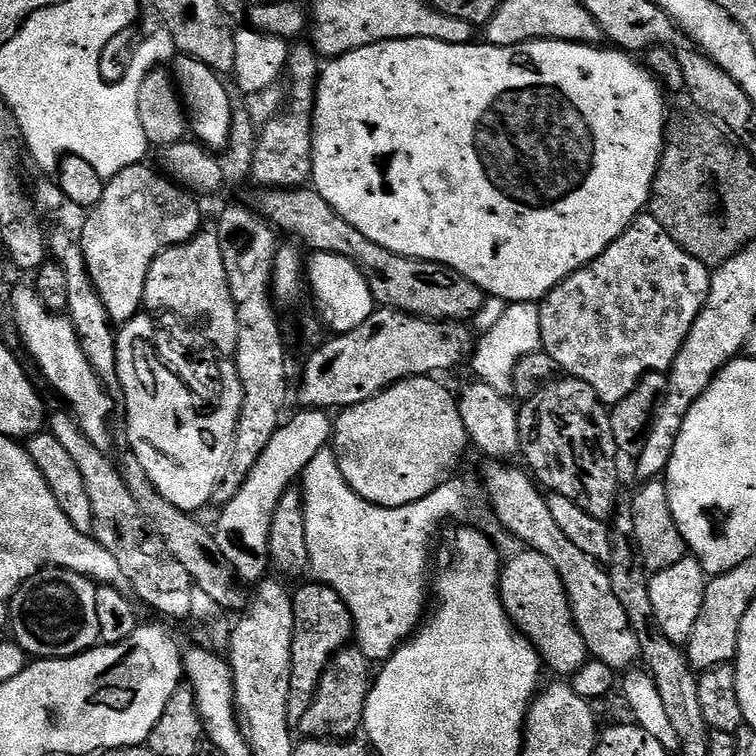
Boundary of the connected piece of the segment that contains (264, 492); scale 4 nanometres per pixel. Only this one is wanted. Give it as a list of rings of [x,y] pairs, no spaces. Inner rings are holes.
[[[300,410],[297,413],[297,416],[289,415],[281,423],[266,450],[262,450],[262,458],[258,458],[254,470],[250,470],[242,490],[238,490],[238,494],[219,509],[220,517],[214,523],[216,541],[218,546],[222,546],[222,554],[226,554],[226,562],[235,568],[237,580],[248,586],[269,575],[270,522],[274,518],[274,510],[278,510],[282,494],[295,485],[292,484],[295,480],[297,483],[303,477],[304,468],[310,466],[314,454],[329,447],[332,439],[334,420],[327,411]]]

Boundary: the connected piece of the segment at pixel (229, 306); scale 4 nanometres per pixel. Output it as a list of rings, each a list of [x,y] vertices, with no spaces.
[[[201,230],[193,240],[167,248],[154,258],[150,274],[146,274],[144,308],[152,314],[176,315],[200,336],[204,335],[222,355],[231,357],[235,353],[238,346],[238,314],[230,294],[230,282],[216,231]]]

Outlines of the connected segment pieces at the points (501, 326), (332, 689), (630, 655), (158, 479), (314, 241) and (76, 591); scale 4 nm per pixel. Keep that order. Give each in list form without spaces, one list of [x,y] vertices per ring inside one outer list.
[[[509,303],[506,314],[502,314],[502,319],[495,324],[494,330],[483,333],[475,345],[470,357],[470,364],[476,371],[475,379],[486,386],[494,386],[494,390],[511,397],[514,366],[518,366],[518,362],[526,358],[526,354],[534,354],[541,351],[541,348],[539,303]]]
[[[349,646],[341,650],[326,666],[320,684],[316,687],[314,698],[310,702],[306,714],[302,714],[302,722],[298,725],[299,735],[309,740],[345,740],[355,737],[357,735],[356,731],[358,733],[361,731],[366,702],[368,701],[368,689],[370,687],[368,668],[370,668],[370,662],[361,654],[359,648]]]
[[[492,462],[489,465],[489,468],[484,472],[484,484],[488,487],[489,494],[492,495],[492,508],[496,511],[497,518],[500,519],[498,521],[499,527],[504,528],[509,537],[515,538],[517,536],[524,543],[521,545],[525,549],[548,558],[558,570],[558,578],[562,578],[564,583],[564,589],[572,607],[572,616],[576,619],[578,630],[586,642],[589,657],[593,660],[606,662],[606,666],[610,666],[617,674],[635,669],[641,659],[638,638],[634,638],[630,618],[626,618],[626,610],[622,610],[618,598],[614,595],[614,589],[610,587],[607,571],[594,558],[586,558],[586,554],[582,554],[582,550],[578,550],[578,546],[574,546],[574,542],[570,542],[570,538],[566,538],[566,534],[562,534],[558,522],[554,522],[554,518],[550,518],[545,493],[541,491],[535,479],[523,467],[520,467],[521,469],[507,468],[509,465],[504,462]]]
[[[141,314],[135,316],[129,324],[119,329],[116,337],[116,379],[118,388],[124,391],[124,416],[128,419],[128,444],[132,447],[131,455],[146,470],[146,478],[178,510],[189,514],[199,513],[199,508],[213,503],[212,495],[226,470],[226,462],[232,453],[232,443],[236,441],[236,427],[240,417],[240,409],[244,401],[242,382],[238,378],[238,370],[235,366],[229,367],[226,371],[226,378],[229,379],[227,386],[228,396],[223,397],[224,410],[216,413],[210,418],[198,418],[196,414],[188,414],[188,404],[192,392],[186,386],[181,386],[172,379],[170,370],[166,370],[162,360],[156,353],[156,320],[151,315]]]
[[[311,186],[269,188],[259,194],[261,196],[257,198],[256,204],[254,203],[255,211],[263,216],[277,233],[285,232],[288,235],[285,237],[299,242],[305,249],[312,252],[338,254],[342,258],[348,258],[350,262],[354,262],[354,266],[358,266],[360,273],[368,279],[368,289],[373,301],[379,307],[393,308],[399,312],[405,312],[411,316],[421,316],[423,320],[433,322],[472,322],[482,310],[486,293],[478,286],[474,286],[474,282],[470,282],[470,278],[458,274],[458,270],[450,270],[446,266],[435,264],[429,260],[415,260],[399,256],[378,246],[378,242],[370,242],[370,238],[366,238],[366,234],[362,234],[357,228],[350,226],[350,222],[346,222],[346,218],[342,218],[342,214],[338,214],[334,210],[334,206],[330,206],[330,202],[326,202],[326,198],[322,198],[322,194],[318,194],[315,188]]]
[[[43,568],[14,593],[7,605],[11,639],[20,644],[29,657],[41,660],[69,660],[71,656],[89,652],[100,640],[98,613],[94,607],[96,589],[97,585],[82,574],[74,574],[65,568]]]

